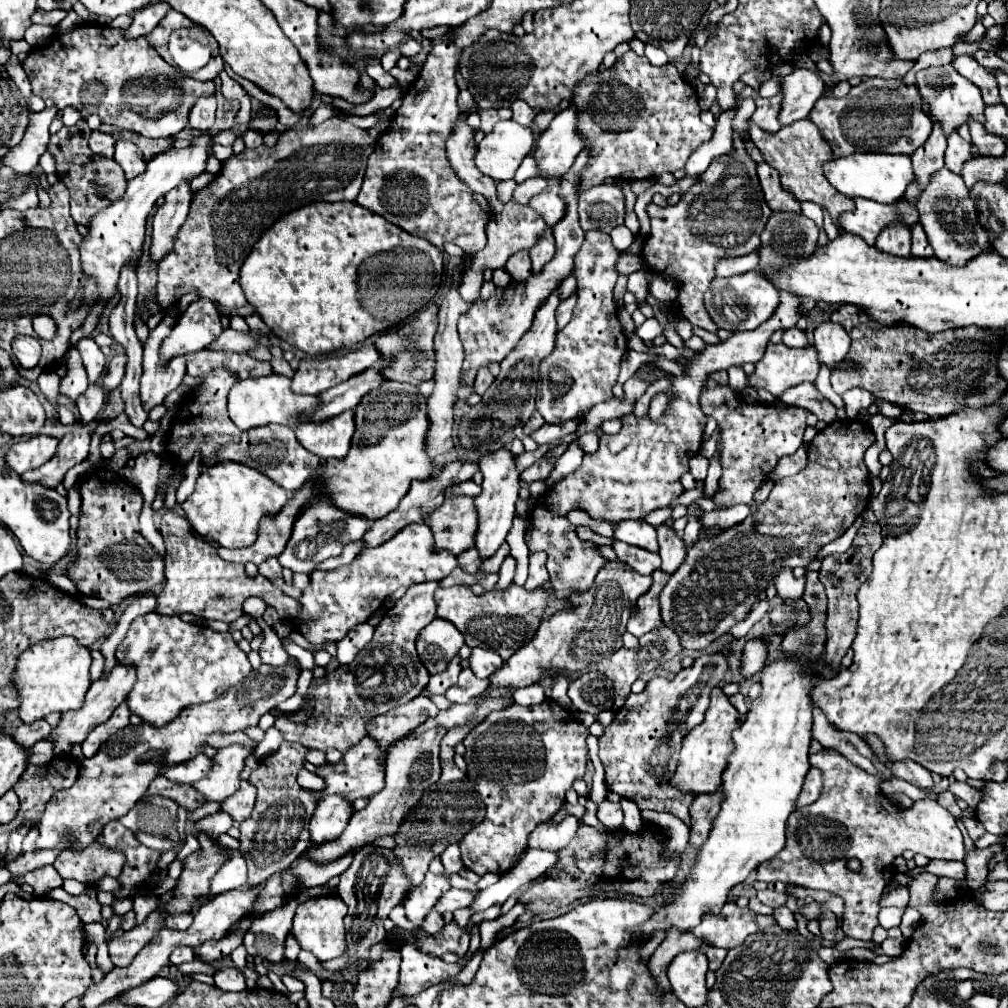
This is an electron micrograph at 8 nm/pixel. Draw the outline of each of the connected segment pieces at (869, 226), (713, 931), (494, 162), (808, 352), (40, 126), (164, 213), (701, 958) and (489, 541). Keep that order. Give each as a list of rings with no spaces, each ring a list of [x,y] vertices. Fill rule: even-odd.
[[[854,199],[856,209],[852,213],[844,213],[840,217],[840,225],[846,233],[860,235],[866,243],[874,243],[878,233],[890,223],[902,223],[912,227],[920,221],[916,203],[908,199],[900,199],[896,205],[882,205],[868,199]]]
[[[726,903],[720,911],[720,915],[708,915],[702,919],[698,929],[692,933],[700,937],[702,943],[712,947],[724,947],[732,949],[744,939],[768,925],[772,925],[774,919],[768,915],[758,915],[748,907],[738,907],[736,903]]]
[[[500,121],[494,131],[488,133],[476,153],[476,167],[494,181],[512,179],[522,159],[534,149],[534,133],[530,127],[522,127],[516,121]]]
[[[768,343],[764,357],[756,363],[752,375],[748,375],[748,383],[752,387],[764,387],[776,399],[794,385],[804,381],[814,383],[818,377],[816,369],[818,353],[814,347],[810,349],[794,349],[784,343]]]
[[[46,107],[40,113],[30,113],[30,123],[26,127],[24,139],[2,157],[2,163],[14,169],[14,173],[32,173],[40,155],[46,151],[48,127],[56,117],[56,111],[58,109],[54,107]]]
[[[182,183],[178,189],[172,189],[164,195],[164,203],[154,213],[152,227],[152,259],[160,261],[174,245],[174,239],[180,225],[186,221],[190,209],[192,189],[190,183]]]
[[[686,951],[672,959],[668,965],[668,979],[672,993],[688,1007],[700,1007],[706,1003],[706,971],[708,959],[702,951]]]
[[[504,447],[494,451],[492,455],[482,457],[480,461],[480,471],[484,475],[482,481],[482,493],[474,499],[474,507],[478,509],[478,533],[476,533],[476,549],[482,559],[492,557],[498,547],[504,543],[508,529],[512,527],[514,519],[514,503],[518,499],[518,489],[520,489],[520,475],[514,467],[514,455]]]

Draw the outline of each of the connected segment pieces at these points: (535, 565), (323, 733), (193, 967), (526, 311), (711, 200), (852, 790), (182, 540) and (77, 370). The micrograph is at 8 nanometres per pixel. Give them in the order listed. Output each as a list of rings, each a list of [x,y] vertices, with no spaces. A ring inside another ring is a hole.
[[[530,553],[530,575],[524,585],[526,591],[534,591],[548,583],[548,571],[546,571],[546,553]]]
[[[436,581],[412,585],[376,627],[372,643],[362,649],[350,665],[340,665],[336,671],[314,679],[304,697],[308,701],[304,707],[310,713],[308,719],[296,723],[288,719],[288,713],[276,717],[274,727],[284,735],[284,739],[290,743],[302,743],[310,749],[338,749],[340,753],[346,753],[366,735],[366,721],[412,701],[414,697],[410,697],[408,687],[424,687],[422,683],[428,681],[428,671],[418,661],[416,637],[434,619],[436,589]],[[402,689],[406,689],[406,693],[402,693]]]
[[[194,960],[192,962],[180,964],[178,970],[183,974],[197,974],[203,973],[206,975],[214,976],[216,969],[208,964],[205,964],[199,960]]]
[[[580,153],[572,165],[572,169],[560,179],[560,193],[566,199],[566,215],[564,219],[554,225],[554,239],[556,239],[556,253],[554,257],[538,271],[538,273],[530,273],[530,277],[526,281],[514,281],[510,279],[510,283],[502,289],[496,289],[496,293],[488,299],[482,301],[478,299],[462,317],[458,323],[458,335],[464,347],[464,365],[462,365],[462,385],[472,385],[478,369],[480,367],[488,367],[490,363],[500,363],[520,341],[520,337],[530,329],[532,321],[534,321],[534,313],[538,311],[538,305],[542,305],[542,301],[546,301],[546,297],[550,297],[550,293],[560,287],[560,283],[564,281],[564,277],[568,277],[572,273],[572,257],[576,255],[576,251],[580,249],[582,241],[584,241],[584,231],[578,223],[578,213],[576,213],[576,205],[578,205],[578,175],[580,171],[588,165],[588,153]]]
[[[733,132],[734,155],[716,157],[708,171],[696,181],[688,195],[674,207],[648,205],[648,215],[652,221],[652,233],[644,243],[642,255],[650,269],[668,273],[674,269],[674,281],[680,287],[678,313],[686,317],[692,325],[698,325],[710,333],[718,327],[710,321],[702,305],[702,295],[714,279],[714,265],[724,257],[748,255],[760,249],[760,233],[770,219],[772,209],[762,197],[762,187],[756,175],[756,163],[746,153],[741,137]]]
[[[834,749],[810,755],[810,767],[822,773],[822,795],[814,805],[796,809],[788,817],[786,847],[778,857],[756,869],[758,881],[784,881],[810,889],[828,891],[846,899],[846,861],[860,859],[860,875],[872,887],[872,895],[856,899],[862,903],[878,903],[886,883],[892,879],[890,865],[904,851],[922,853],[928,859],[962,861],[966,851],[956,819],[936,801],[922,799],[910,809],[900,809],[882,791],[882,781],[858,769]]]
[[[168,511],[162,515],[160,533],[166,543],[166,581],[162,591],[156,599],[156,613],[158,615],[182,615],[192,613],[202,619],[220,619],[226,623],[236,621],[242,615],[242,603],[248,597],[260,597],[266,599],[266,603],[274,609],[278,609],[280,619],[292,621],[298,617],[298,601],[292,597],[286,597],[278,587],[274,587],[266,577],[246,577],[244,567],[228,563],[218,557],[218,551],[214,545],[204,541],[202,537],[194,535],[190,531],[190,523],[186,517]]]
[[[72,349],[68,355],[68,375],[60,383],[60,393],[68,395],[72,401],[76,401],[78,395],[82,395],[86,391],[86,387],[88,387],[86,369],[82,365],[78,349]]]

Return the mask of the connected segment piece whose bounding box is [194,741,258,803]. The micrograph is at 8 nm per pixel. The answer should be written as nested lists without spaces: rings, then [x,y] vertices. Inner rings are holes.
[[[256,741],[252,747],[234,743],[218,749],[214,755],[214,769],[210,769],[202,781],[196,781],[194,787],[204,793],[208,801],[222,803],[226,797],[234,795],[240,785],[240,771],[244,769],[244,761],[254,753],[256,745]]]

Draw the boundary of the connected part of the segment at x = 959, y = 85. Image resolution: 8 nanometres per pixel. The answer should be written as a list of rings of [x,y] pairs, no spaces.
[[[952,65],[944,67],[928,67],[916,73],[916,85],[920,89],[922,99],[928,103],[928,113],[940,123],[944,135],[950,135],[958,131],[962,125],[966,125],[970,119],[982,121],[984,113],[984,101],[978,93],[978,87],[972,81],[966,81]]]

